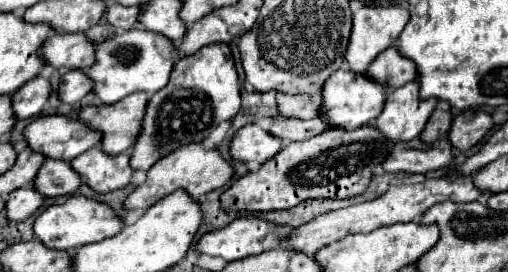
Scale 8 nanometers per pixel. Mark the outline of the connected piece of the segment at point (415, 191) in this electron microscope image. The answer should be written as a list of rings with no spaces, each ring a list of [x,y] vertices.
[[[461,177],[461,181],[445,181],[441,179],[429,179],[425,183],[419,185],[393,185],[389,187],[379,199],[367,201],[367,203],[359,203],[359,205],[351,205],[345,209],[337,209],[325,215],[315,217],[313,221],[295,227],[287,237],[285,237],[285,247],[293,249],[297,253],[305,253],[305,255],[313,255],[319,247],[329,245],[333,241],[339,241],[341,237],[349,235],[349,233],[369,233],[373,229],[379,229],[381,225],[393,225],[393,223],[411,223],[411,221],[419,221],[421,213],[425,209],[429,209],[435,203],[441,201],[455,201],[455,203],[467,203],[467,201],[477,201],[483,193],[477,191],[477,187],[473,185],[471,177]]]

